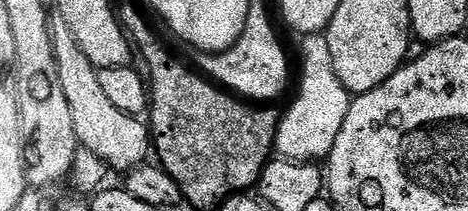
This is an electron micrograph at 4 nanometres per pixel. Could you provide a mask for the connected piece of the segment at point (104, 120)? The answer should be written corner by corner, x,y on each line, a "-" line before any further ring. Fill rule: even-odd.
61,16
51,17
51,39
53,55
57,59
57,75
61,75
61,88
65,90
65,99
73,118
73,131
77,131
80,146
93,151
97,159
107,164
108,170
115,172
116,169
120,175
139,168
148,160
153,149
148,126
140,118
125,115
109,103
99,82
99,70
89,63
89,59
85,59
85,53
77,47
73,33

